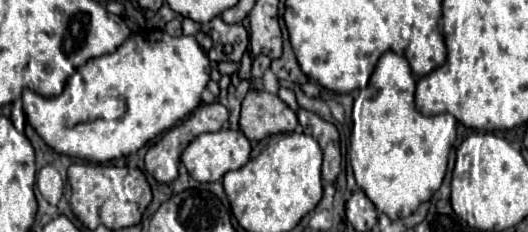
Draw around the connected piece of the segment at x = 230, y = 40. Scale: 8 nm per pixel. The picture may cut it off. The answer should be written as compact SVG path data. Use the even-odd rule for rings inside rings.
M221 16L213 18L209 24L197 24L197 22L191 22L191 20L183 22L183 34L191 34L193 36L199 30L213 38L213 48L209 50L209 58L213 62L217 62L221 56L225 56L223 54L223 46L225 44L233 46L231 56L225 56L225 60L229 60L229 62L239 62L243 52L249 46L249 34L247 34L245 26L243 24L225 24Z

